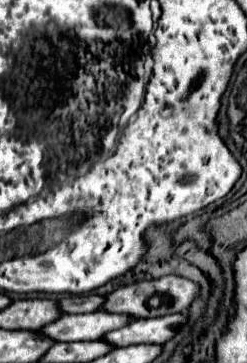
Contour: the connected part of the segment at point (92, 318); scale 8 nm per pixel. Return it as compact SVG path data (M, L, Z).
M85 313L65 315L45 325L39 333L51 341L97 341L105 333L127 325L129 317L113 317L113 313Z

